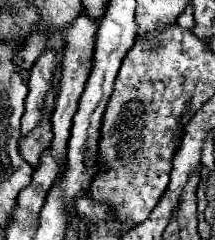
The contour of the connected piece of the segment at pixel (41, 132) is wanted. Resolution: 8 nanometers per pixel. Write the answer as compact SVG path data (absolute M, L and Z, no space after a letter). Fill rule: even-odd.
M51 123L43 125L43 129L35 129L35 133L31 133L31 137L27 137L27 141L23 141L23 149L21 149L21 157L35 165L35 161L39 161L39 153L43 153L43 149L47 149L47 145L51 145L53 133L51 133Z

